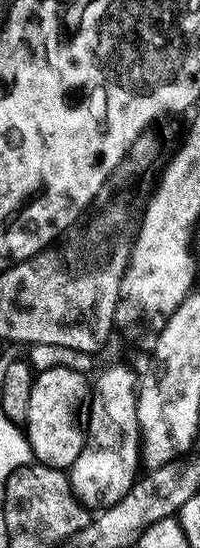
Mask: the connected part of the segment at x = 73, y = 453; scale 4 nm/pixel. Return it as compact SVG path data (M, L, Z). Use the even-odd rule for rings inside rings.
M53 365L34 376L23 428L33 456L38 462L42 461L42 466L68 471L73 468L75 459L79 459L79 451L83 451L85 446L87 398L90 393L90 378L65 365Z

